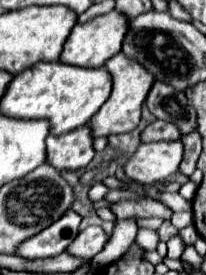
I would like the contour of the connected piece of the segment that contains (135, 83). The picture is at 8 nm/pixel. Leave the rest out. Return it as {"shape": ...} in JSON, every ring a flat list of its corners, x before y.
{"shape":[[122,52,116,54,114,58,110,58,104,68,112,76,112,96,110,96,108,104,104,104,104,108,100,108,100,112,96,112,96,116,92,118,92,124,88,124,92,130,92,138,132,132,140,122,140,106,142,106,144,98,148,96,148,90,154,82,152,74,148,74,146,68,142,68,134,60,128,60]]}

